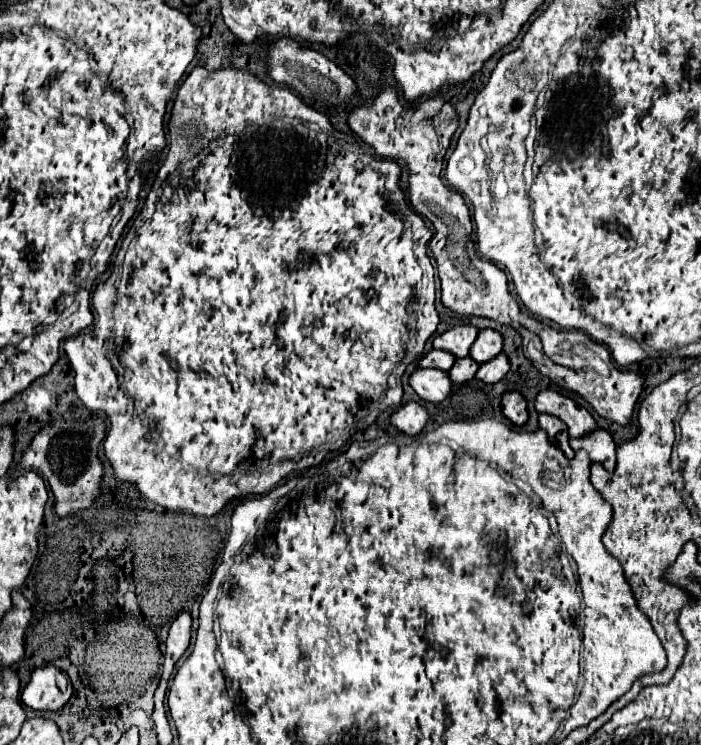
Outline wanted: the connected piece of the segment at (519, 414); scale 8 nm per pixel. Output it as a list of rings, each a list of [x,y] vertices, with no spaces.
[[[512,390],[512,392],[506,392],[502,396],[502,414],[514,424],[514,426],[520,426],[528,420],[528,412],[526,412],[526,400],[522,398],[520,392]]]

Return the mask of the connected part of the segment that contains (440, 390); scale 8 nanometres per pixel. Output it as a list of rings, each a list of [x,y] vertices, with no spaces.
[[[436,368],[412,372],[410,386],[420,396],[420,400],[432,402],[432,404],[440,404],[452,390],[452,382],[448,380],[448,372],[440,372]]]

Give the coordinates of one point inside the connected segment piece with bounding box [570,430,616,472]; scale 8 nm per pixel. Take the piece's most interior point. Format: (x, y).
(600, 447)

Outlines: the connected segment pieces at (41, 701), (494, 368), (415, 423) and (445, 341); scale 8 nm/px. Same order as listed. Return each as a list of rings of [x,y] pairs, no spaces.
[[[52,664],[36,668],[22,690],[22,702],[32,710],[60,710],[70,696],[72,684],[68,676]]]
[[[498,354],[494,360],[482,364],[482,366],[478,368],[478,372],[476,372],[474,378],[476,378],[478,382],[484,382],[484,384],[496,384],[496,382],[500,382],[500,380],[506,376],[508,370],[510,370],[508,358],[506,358],[504,354]]]
[[[408,402],[404,406],[400,406],[392,416],[390,416],[390,424],[394,428],[398,428],[404,434],[416,436],[420,434],[420,430],[424,428],[424,424],[428,422],[428,412],[426,408],[422,408],[418,402]]]
[[[454,326],[452,330],[434,338],[436,350],[446,350],[456,358],[466,358],[470,354],[470,346],[474,344],[478,330],[474,326]]]

